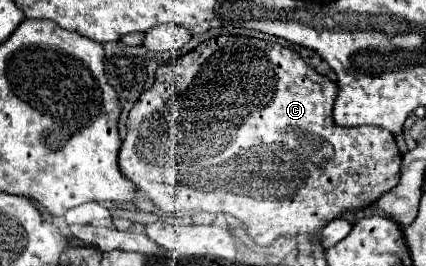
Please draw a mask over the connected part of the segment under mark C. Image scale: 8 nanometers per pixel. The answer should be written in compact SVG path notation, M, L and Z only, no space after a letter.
M219 36L205 40L189 54L179 56L177 60L163 64L157 68L157 78L145 94L133 104L129 116L127 116L127 136L119 150L119 170L125 174L125 178L131 178L131 182L137 186L139 192L147 200L151 200L159 210L167 214L185 212L185 210L205 210L205 212L227 212L237 216L245 226L249 236L259 244L267 246L277 236L297 236L297 234L311 234L319 226L327 224L329 220L337 218L347 208L365 208L371 202L375 202L383 192L391 190L399 182L399 164L401 164L401 152L395 144L395 138L389 130L377 128L377 126L355 126L345 128L337 126L333 122L333 106L339 94L339 86L329 80L327 76L317 74L311 66L305 64L305 60L291 48L285 48L277 42L267 42L259 38L247 38L247 36Z

